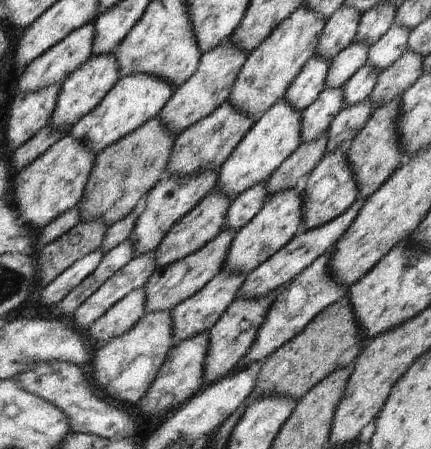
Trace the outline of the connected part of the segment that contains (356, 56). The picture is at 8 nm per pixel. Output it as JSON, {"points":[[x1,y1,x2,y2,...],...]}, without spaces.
{"points":[[353,42,341,50,330,62,326,75,325,88,335,89,344,86,350,78,366,65,369,46]]}

